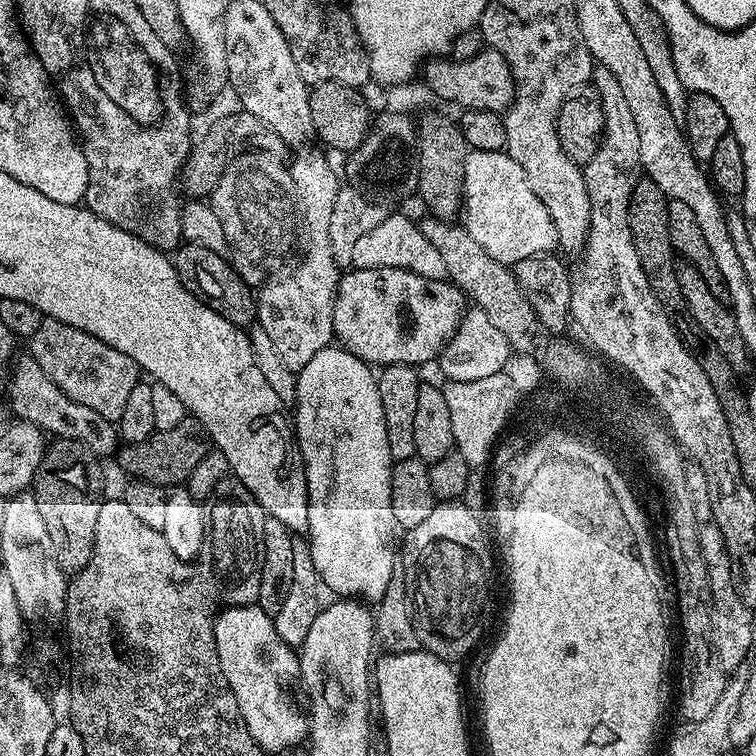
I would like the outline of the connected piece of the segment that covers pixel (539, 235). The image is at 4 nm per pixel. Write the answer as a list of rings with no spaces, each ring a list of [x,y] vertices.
[[[469,151],[464,175],[462,227],[490,258],[509,266],[522,262],[522,258],[551,253],[557,247],[550,210],[538,202],[538,194],[530,190],[522,166],[518,166],[507,151]]]

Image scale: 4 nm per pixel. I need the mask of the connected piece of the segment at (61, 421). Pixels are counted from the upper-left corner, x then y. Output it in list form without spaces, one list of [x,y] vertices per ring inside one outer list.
[[[30,354],[24,356],[17,355],[14,363],[10,368],[10,375],[6,381],[8,387],[8,404],[12,407],[12,412],[17,421],[36,424],[40,427],[41,432],[52,438],[62,440],[73,440],[82,446],[86,446],[92,451],[93,456],[97,458],[105,458],[117,451],[118,448],[118,428],[115,423],[106,418],[102,418],[102,414],[98,414],[98,410],[90,410],[90,406],[82,406],[82,402],[74,402],[74,398],[70,398],[64,393],[60,387],[45,374],[42,366],[38,366],[38,362]]]

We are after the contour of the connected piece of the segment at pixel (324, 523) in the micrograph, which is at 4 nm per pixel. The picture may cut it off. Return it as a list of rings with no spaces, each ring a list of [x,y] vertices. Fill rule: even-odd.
[[[329,346],[318,350],[306,366],[296,375],[296,420],[294,416],[294,431],[296,442],[300,445],[300,453],[304,459],[304,469],[306,470],[306,486],[308,487],[308,531],[306,533],[307,546],[310,550],[312,565],[317,577],[322,581],[323,587],[328,588],[340,598],[359,598],[364,602],[378,602],[390,586],[390,578],[398,566],[398,548],[392,543],[398,540],[398,525],[394,518],[394,510],[390,506],[390,482],[392,481],[393,459],[390,454],[390,442],[388,441],[388,431],[386,430],[386,414],[382,414],[382,398],[378,398],[377,373],[364,360],[360,360],[343,346]]]

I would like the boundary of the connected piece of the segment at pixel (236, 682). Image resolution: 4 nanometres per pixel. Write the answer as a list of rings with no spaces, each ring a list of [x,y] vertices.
[[[259,606],[225,607],[215,617],[214,638],[226,682],[238,700],[246,730],[265,753],[284,752],[308,735],[305,709],[296,701],[300,679],[299,655],[278,638],[276,621]]]

